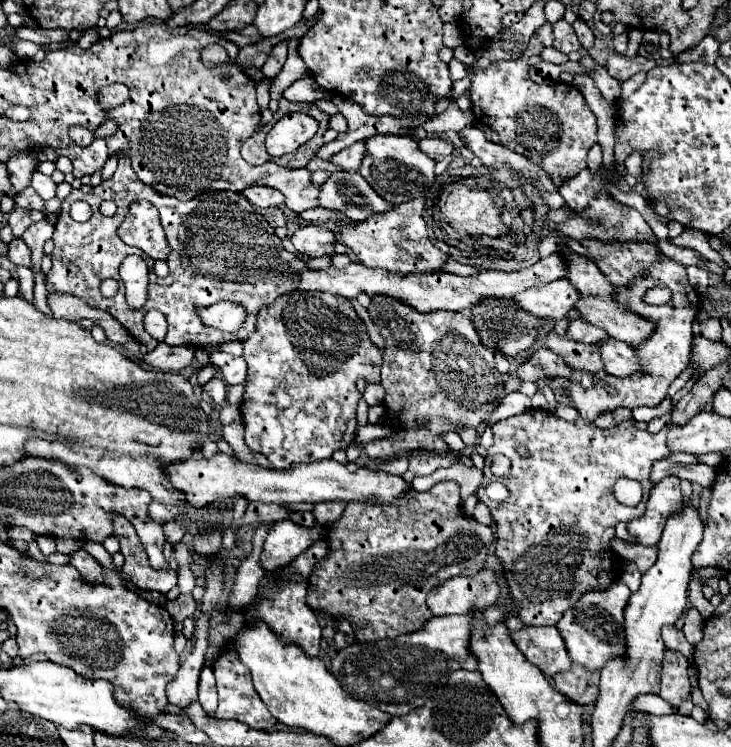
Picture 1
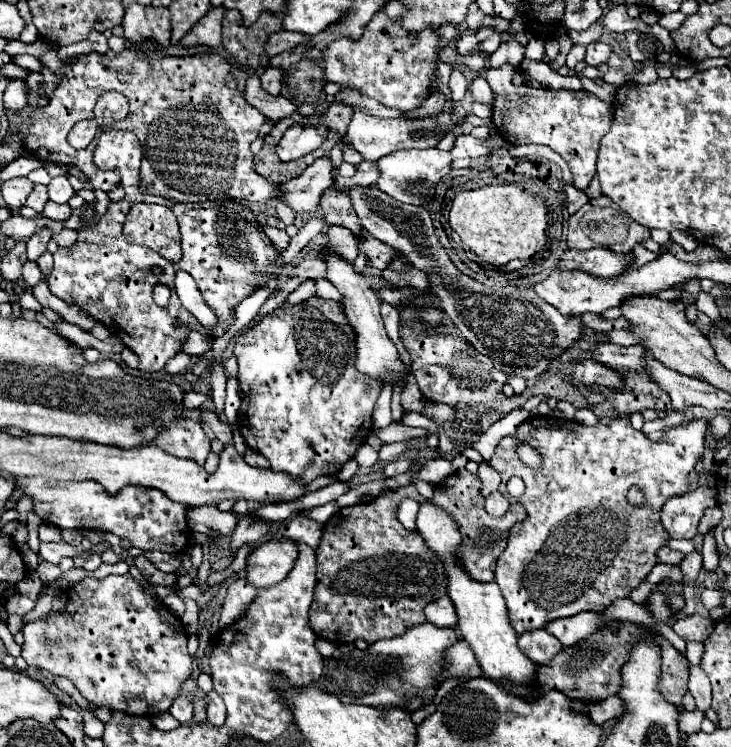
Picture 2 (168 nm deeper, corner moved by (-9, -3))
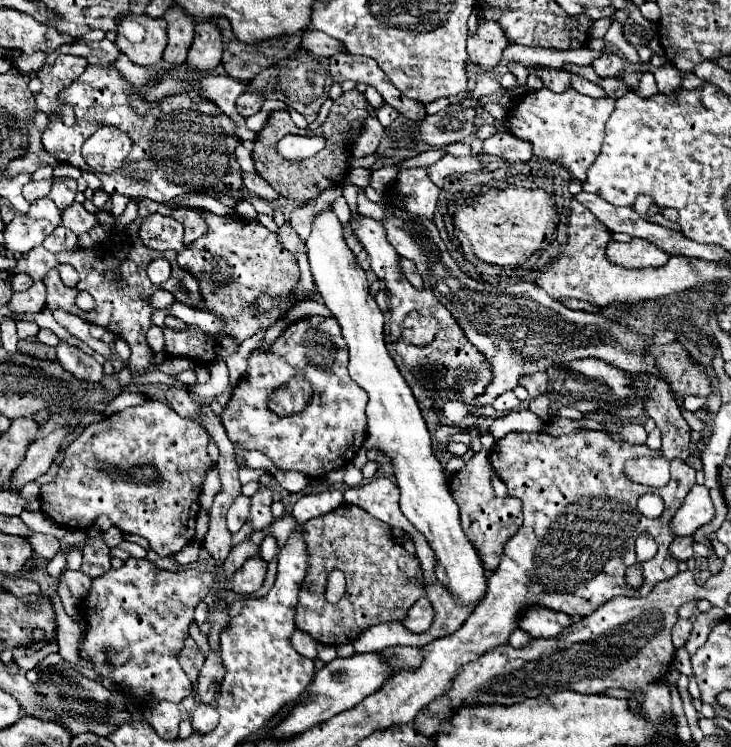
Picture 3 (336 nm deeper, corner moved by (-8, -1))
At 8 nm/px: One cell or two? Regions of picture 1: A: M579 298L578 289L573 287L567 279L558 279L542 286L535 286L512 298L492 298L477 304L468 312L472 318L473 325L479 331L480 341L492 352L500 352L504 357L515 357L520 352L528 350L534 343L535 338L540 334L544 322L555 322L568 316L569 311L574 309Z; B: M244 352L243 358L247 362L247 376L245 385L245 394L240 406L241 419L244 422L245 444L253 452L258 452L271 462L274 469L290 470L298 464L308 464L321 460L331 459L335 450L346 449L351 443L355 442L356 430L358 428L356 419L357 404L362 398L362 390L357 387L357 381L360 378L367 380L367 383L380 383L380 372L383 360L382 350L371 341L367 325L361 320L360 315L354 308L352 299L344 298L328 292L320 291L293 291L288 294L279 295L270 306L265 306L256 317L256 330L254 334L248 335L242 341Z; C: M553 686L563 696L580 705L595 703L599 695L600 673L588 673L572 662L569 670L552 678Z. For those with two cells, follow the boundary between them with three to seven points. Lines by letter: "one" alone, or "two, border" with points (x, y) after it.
A: two, border (512, 298), (523, 310), (535, 315), (543, 322)
B: one
C: one

